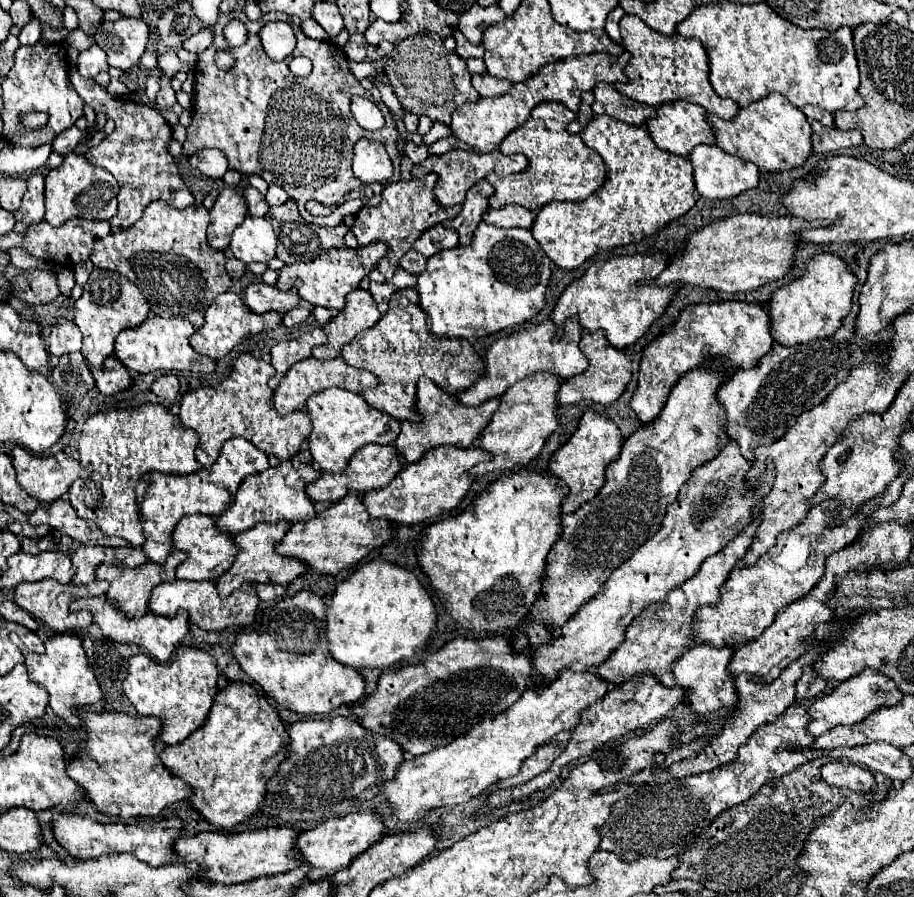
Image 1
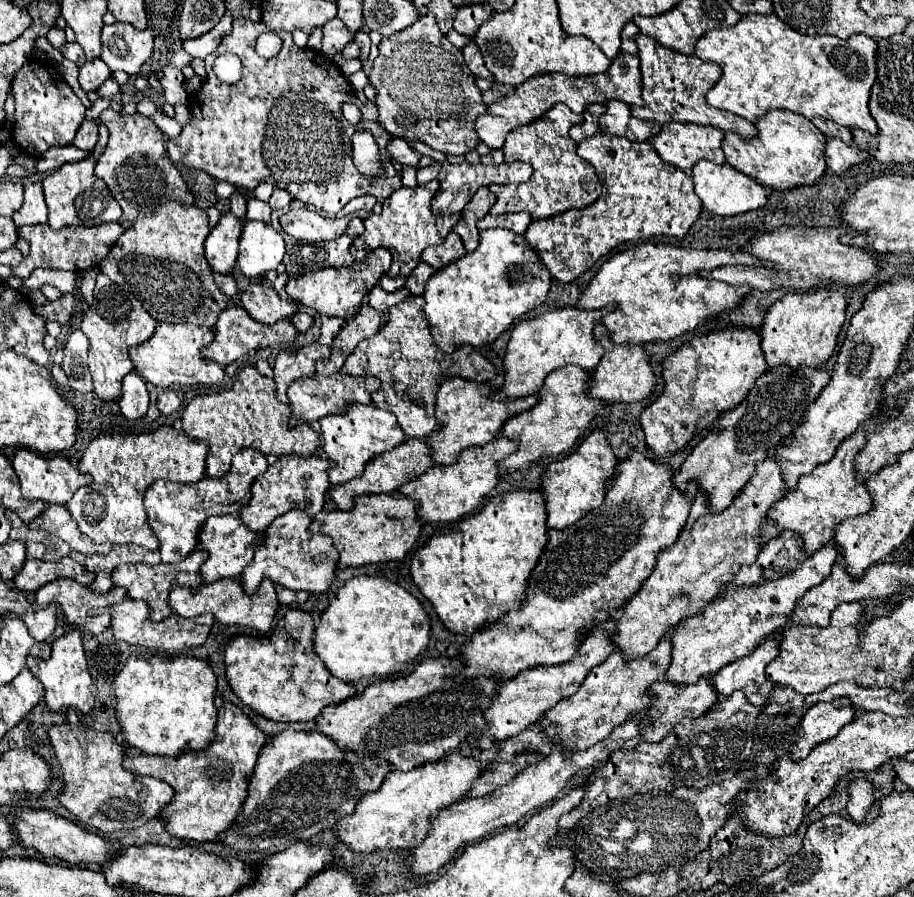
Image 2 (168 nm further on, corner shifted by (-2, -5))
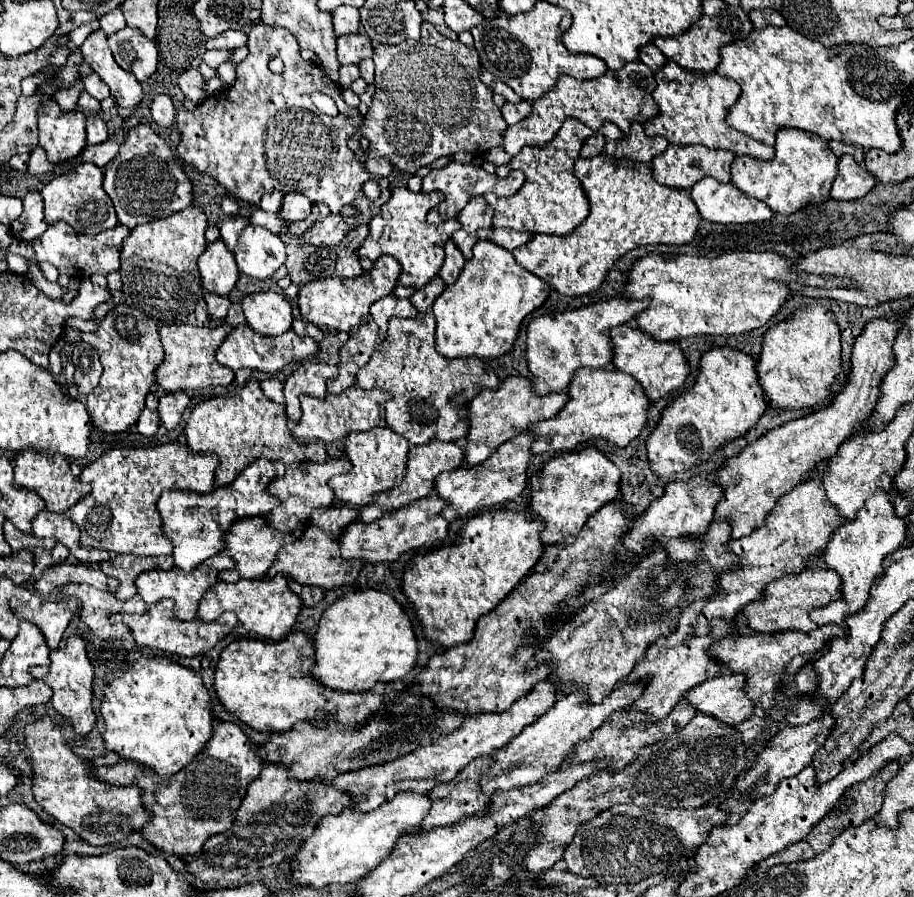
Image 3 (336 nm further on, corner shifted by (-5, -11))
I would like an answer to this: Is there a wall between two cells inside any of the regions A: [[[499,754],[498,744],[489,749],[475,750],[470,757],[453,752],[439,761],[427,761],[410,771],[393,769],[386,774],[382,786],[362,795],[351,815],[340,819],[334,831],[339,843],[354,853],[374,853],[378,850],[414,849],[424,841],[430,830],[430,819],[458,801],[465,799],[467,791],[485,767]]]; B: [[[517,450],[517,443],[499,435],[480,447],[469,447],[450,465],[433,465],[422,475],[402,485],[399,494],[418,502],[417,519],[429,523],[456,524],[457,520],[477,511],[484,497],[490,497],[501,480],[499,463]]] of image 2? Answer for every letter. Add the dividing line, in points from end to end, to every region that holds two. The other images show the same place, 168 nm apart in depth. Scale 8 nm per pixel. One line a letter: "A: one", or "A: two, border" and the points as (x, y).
A: one
B: one

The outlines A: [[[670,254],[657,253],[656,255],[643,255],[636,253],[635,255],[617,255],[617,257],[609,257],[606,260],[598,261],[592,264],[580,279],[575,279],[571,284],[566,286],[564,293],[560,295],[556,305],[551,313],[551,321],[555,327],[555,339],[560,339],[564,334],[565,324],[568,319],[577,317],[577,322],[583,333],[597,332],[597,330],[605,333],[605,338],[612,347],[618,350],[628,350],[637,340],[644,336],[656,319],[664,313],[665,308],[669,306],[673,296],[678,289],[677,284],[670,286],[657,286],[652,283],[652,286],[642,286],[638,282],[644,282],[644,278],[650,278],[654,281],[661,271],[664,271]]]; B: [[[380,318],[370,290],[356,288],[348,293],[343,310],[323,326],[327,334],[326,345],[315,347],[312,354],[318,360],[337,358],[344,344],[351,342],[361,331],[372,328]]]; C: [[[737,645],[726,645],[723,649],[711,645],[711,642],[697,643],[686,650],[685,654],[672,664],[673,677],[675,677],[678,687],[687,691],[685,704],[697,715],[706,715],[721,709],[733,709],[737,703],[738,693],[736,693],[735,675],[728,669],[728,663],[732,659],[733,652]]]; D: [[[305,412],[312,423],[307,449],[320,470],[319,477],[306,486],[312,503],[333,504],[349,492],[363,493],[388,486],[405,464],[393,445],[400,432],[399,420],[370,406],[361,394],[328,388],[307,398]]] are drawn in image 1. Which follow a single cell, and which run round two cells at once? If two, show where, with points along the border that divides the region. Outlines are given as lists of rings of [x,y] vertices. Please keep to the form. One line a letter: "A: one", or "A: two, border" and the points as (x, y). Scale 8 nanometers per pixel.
A: one
B: one
C: one
D: two, border (392, 445), (372, 443), (362, 445), (350, 457), (346, 467), (341, 472), (320, 472)

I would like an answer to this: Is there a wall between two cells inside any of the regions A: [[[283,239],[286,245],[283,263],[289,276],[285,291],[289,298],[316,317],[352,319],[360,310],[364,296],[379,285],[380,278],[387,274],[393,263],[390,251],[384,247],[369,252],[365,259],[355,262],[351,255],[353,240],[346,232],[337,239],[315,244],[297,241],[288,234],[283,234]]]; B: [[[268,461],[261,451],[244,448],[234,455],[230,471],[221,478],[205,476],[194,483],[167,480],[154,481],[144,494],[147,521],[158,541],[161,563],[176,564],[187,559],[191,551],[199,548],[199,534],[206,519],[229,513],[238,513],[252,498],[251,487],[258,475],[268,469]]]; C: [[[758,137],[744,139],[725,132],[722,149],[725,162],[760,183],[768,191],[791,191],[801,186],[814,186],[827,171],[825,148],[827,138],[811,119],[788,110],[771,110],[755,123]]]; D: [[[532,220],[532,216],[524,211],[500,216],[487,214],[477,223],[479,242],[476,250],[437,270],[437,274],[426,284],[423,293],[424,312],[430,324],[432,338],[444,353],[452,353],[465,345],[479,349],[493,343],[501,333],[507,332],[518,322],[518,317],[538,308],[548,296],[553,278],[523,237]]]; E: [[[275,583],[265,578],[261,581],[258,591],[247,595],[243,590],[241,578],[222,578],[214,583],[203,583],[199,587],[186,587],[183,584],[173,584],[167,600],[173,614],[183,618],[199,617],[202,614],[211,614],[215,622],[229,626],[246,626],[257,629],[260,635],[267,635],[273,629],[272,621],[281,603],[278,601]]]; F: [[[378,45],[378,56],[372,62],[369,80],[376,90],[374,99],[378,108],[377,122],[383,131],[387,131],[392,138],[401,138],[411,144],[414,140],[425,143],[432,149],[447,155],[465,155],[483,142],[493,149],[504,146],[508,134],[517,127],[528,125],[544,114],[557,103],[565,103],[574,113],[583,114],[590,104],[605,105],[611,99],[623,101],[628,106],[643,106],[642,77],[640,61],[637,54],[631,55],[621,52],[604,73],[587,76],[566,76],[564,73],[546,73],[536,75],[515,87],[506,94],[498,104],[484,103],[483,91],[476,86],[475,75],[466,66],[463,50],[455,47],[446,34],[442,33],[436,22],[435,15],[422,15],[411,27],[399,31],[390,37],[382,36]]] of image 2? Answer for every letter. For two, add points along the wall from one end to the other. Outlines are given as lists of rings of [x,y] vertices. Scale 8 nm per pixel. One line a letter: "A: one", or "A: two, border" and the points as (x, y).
A: two, border (354, 262), (349, 266), (326, 266), (289, 278)
B: one
C: one
D: two, border (479, 231), (485, 228), (502, 226), (522, 235)
E: one
F: two, border (489, 106), (486, 112), (476, 119), (474, 124), (477, 137), (481, 141)

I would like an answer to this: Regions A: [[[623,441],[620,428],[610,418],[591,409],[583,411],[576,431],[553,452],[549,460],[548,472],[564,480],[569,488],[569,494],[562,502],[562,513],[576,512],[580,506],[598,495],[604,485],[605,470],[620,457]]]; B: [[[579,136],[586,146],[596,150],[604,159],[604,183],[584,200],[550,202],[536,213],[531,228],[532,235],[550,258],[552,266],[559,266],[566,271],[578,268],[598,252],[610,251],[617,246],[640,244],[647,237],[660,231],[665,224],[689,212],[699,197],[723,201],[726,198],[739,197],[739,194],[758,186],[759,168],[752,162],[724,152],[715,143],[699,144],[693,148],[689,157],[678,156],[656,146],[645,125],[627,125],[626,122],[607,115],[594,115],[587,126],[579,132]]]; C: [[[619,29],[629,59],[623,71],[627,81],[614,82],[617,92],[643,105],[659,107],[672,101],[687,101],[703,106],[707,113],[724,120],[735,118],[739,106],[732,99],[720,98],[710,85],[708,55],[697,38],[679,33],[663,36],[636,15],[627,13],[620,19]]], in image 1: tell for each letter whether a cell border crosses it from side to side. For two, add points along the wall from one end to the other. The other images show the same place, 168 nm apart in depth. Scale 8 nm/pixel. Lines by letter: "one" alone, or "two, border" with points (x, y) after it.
A: one
B: two, border (689, 157), (689, 162), (693, 168), (694, 189), (699, 196)
C: one

